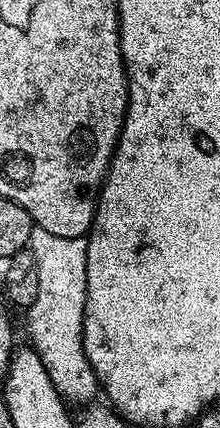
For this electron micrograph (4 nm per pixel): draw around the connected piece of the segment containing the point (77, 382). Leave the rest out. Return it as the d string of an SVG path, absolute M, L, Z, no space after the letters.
M34 227L30 233L28 249L36 262L36 273L39 284L35 303L25 311L26 326L34 340L33 349L44 364L52 384L57 388L67 403L79 402L85 408L99 397L100 387L92 364L88 364L88 356L82 347L82 325L84 324L84 304L86 303L86 238L69 238L56 236L53 232L44 232L44 228Z

